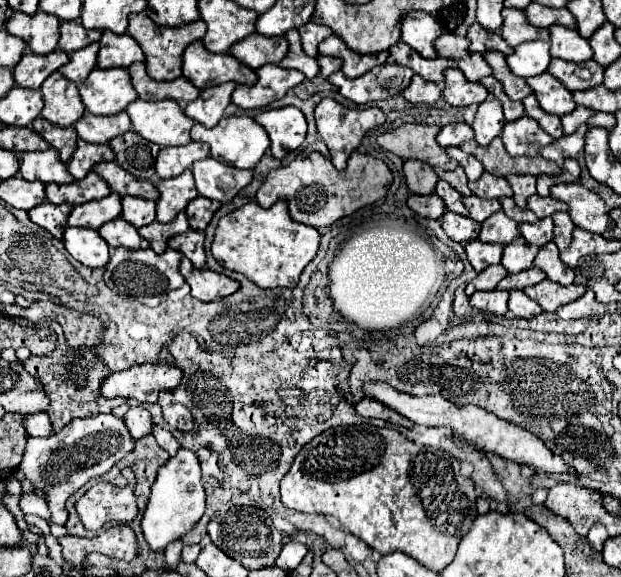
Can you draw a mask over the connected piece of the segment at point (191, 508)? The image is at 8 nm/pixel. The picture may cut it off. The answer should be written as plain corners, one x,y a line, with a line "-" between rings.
179,449
159,471
151,487
151,497
141,521
143,535
153,551
165,549
171,541
181,539
205,513
205,491
197,455
189,449

